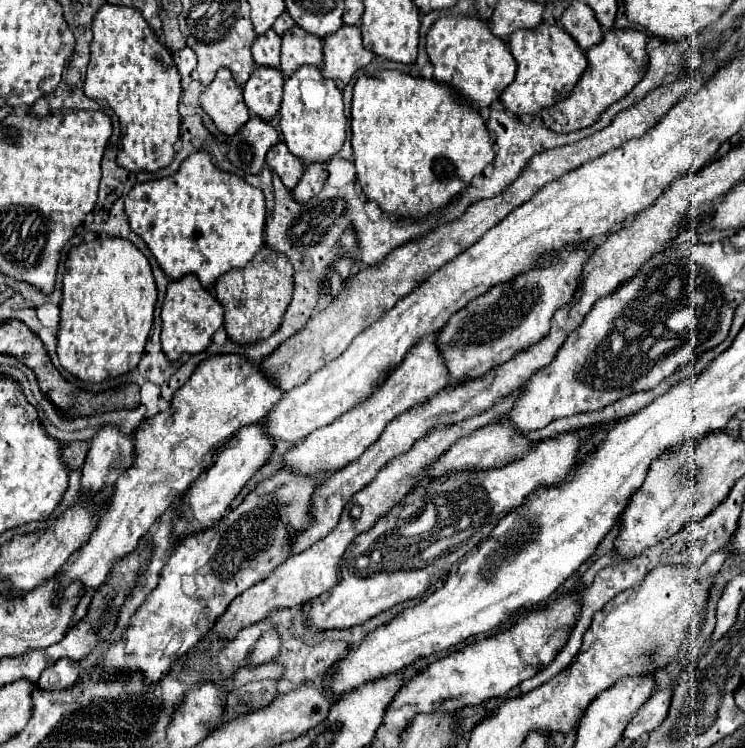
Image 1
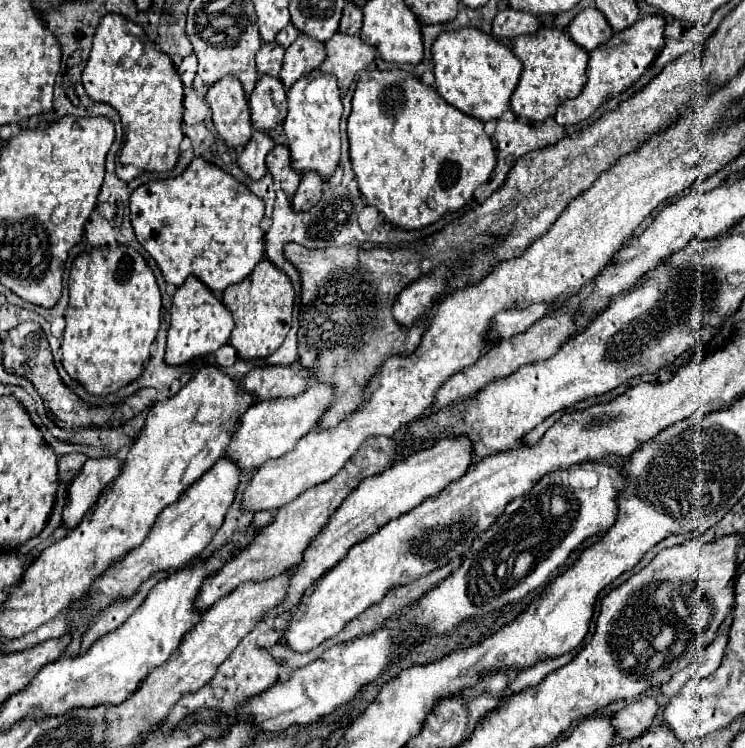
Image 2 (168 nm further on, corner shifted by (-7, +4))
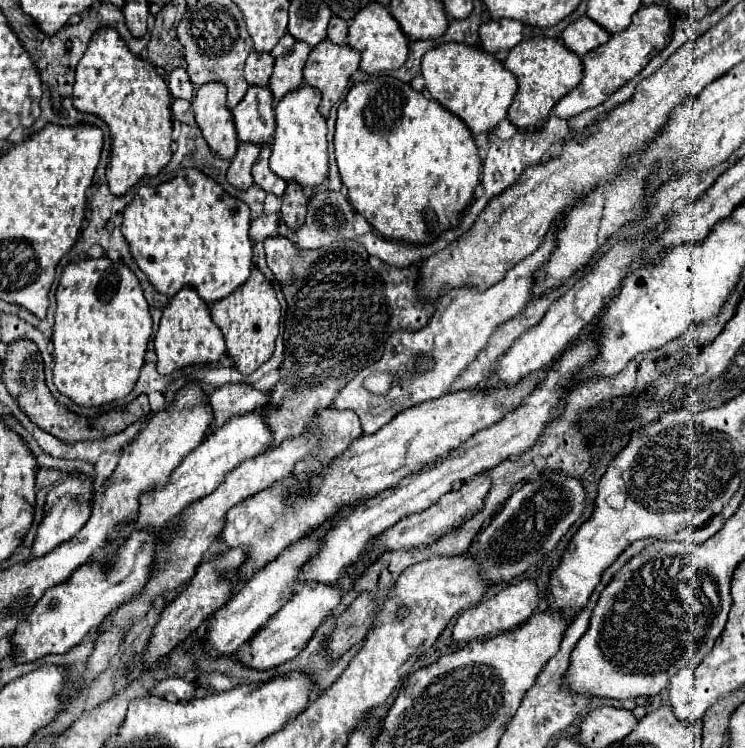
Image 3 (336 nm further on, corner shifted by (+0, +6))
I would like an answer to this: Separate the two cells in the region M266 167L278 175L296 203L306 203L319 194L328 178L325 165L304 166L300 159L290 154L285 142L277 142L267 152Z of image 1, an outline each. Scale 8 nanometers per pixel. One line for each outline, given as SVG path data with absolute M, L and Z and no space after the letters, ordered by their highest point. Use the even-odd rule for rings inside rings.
M277 142L267 152L266 167L278 175L282 181L282 186L285 186L286 190L290 192L297 185L304 170L304 164L300 159L294 158L294 155L290 154L285 142Z
M313 163L310 166L304 166L303 174L295 188L290 192L295 202L306 203L314 195L319 194L328 178L327 175L325 165Z

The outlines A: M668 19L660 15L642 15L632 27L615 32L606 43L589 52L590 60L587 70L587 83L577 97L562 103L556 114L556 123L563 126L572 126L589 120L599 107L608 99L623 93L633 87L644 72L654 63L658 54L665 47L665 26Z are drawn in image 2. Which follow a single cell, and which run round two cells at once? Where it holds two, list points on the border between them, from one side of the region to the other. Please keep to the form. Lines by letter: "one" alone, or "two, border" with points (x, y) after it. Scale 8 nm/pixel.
A: one

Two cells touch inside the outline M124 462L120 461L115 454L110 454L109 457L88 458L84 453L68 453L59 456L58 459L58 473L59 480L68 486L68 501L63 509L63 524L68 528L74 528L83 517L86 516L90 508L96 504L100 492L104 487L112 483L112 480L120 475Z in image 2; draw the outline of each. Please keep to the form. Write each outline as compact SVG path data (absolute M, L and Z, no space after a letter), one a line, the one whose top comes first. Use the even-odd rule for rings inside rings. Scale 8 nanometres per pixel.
M68 453L59 456L59 480L67 486L71 481L73 481L74 477L80 473L80 470L87 459L88 457L84 453Z
M115 454L109 457L88 458L80 473L67 486L68 501L63 509L63 524L74 528L96 504L100 492L120 475L124 462Z

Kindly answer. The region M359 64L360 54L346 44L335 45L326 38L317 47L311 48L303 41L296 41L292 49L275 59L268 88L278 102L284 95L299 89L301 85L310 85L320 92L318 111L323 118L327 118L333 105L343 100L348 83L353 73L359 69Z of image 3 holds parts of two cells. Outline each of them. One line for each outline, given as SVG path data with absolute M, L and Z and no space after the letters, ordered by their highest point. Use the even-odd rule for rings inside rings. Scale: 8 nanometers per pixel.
M326 38L317 47L311 48L305 68L303 68L304 84L310 85L320 92L321 101L318 111L323 118L327 118L333 105L337 104L339 100L343 100L348 83L353 73L359 69L359 64L360 54L346 44L335 45Z
M296 41L292 49L275 59L268 88L276 102L304 84L303 68L310 51L309 45L303 41Z

